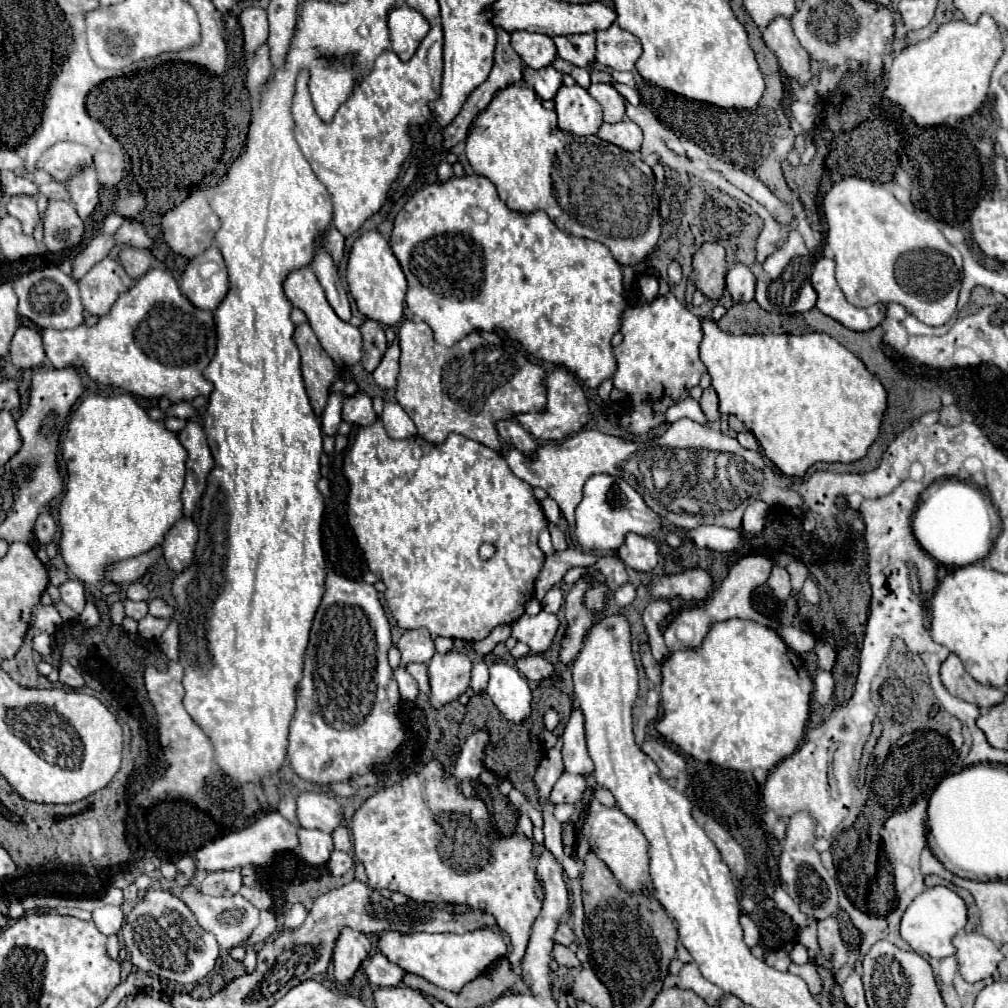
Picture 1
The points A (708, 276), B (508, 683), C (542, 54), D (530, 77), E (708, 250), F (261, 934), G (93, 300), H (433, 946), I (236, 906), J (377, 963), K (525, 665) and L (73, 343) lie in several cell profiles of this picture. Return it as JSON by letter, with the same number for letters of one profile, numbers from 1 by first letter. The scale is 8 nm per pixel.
{"A":1,"B":2,"C":3,"D":4,"E":1,"F":5,"G":6,"H":7,"I":8,"J":9,"K":10,"L":11}

